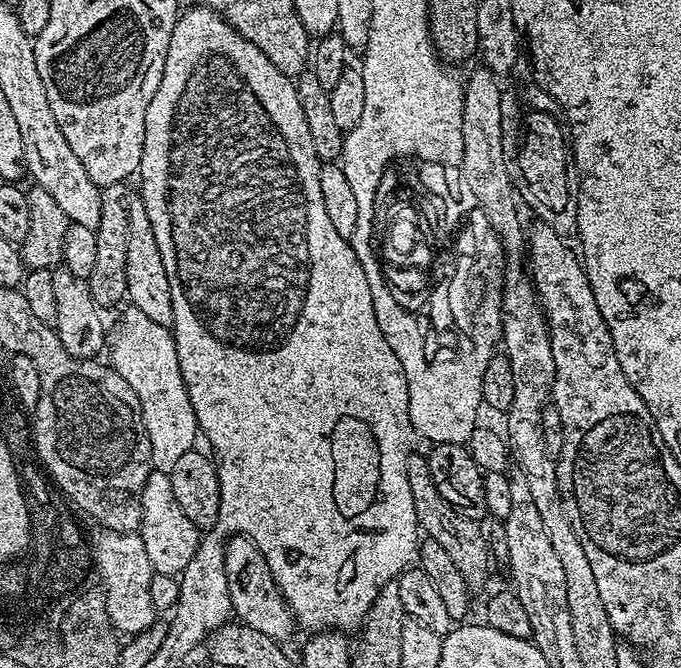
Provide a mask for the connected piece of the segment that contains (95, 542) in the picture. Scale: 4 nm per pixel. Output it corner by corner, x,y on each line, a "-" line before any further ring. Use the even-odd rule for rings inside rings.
103,526
95,530
97,532
91,533
90,536
91,563
94,565
95,575
100,575
98,584
106,598
108,617
117,633
125,632
125,637
134,637
158,620
154,602
150,602
150,578
154,573
150,566
150,558
146,558
146,546
142,546
142,538
136,532
119,532

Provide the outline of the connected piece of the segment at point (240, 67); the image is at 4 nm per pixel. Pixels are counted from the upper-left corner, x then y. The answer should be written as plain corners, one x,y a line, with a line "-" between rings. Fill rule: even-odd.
193,6
189,12
181,11
176,18
174,34
170,34
170,50
166,50
166,66
162,70
162,82
158,82
158,90
154,90
154,98
150,98
150,106
146,106
146,126
144,127
144,149
142,150
142,162
138,173
140,180
139,195
144,197
146,214
150,214
150,226
154,226
154,238
158,238
158,250
162,250
162,262
166,266
166,278
170,278
170,302
174,302
174,322
172,323
172,337
178,350
178,366
182,370
182,378
186,382
186,390
190,394
190,406
194,406
196,415
196,427
208,439
207,447
216,461
216,473
220,483
220,516
225,519
229,528
245,528
245,536
248,536
262,550
266,558
266,566
270,566
270,574
274,574
274,582
278,590
284,595
284,601
288,603
288,608
296,618
296,623
301,629
309,628
309,633
315,634
325,630
339,630
345,634
359,629
364,623
366,614
370,606
374,606
374,598
378,598
378,590
382,586
393,583
405,568
413,563
418,552
418,521
414,510
414,494
410,494
410,482
406,478
406,462
409,456
413,455
412,438
414,431
410,422
410,397
407,394
406,374
402,370
402,362
398,362
398,354
390,350
390,342
386,342
386,334
382,334
382,326
378,326
378,318
374,314
374,298
370,294
370,282
366,282
366,270
356,257
356,251
352,249
351,243
334,230
330,217
326,214
326,205
322,203
322,186
320,185
321,161
314,154
314,142
310,142
310,130
306,127
306,117
302,114
302,102
298,102
298,94
293,77
282,74
254,42
242,38
234,26
230,26
224,21
220,13
-
312,460
344,460
344,572
320,572
320,564
328,564
332,560
332,504
336,500
328,500
328,484
316,484
316,476
312,476
-
324,528
324,540
316,536
316,544
312,544
312,532
320,532

